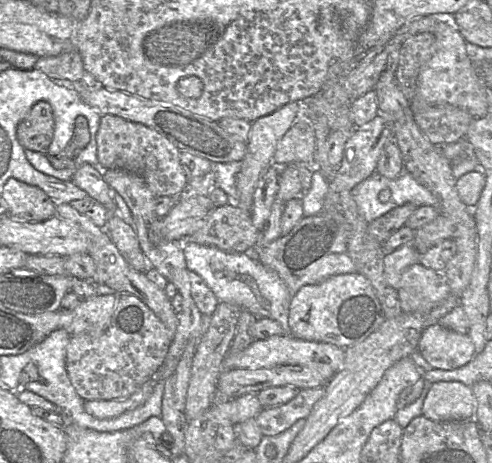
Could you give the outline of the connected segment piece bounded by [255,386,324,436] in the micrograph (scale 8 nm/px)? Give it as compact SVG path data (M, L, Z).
M324 387L299 389L290 401L263 408L255 417L263 436L274 436L290 428L297 420L305 419L314 404L323 396Z

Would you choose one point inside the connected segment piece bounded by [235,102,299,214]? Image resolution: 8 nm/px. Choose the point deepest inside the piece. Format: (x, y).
(266, 132)

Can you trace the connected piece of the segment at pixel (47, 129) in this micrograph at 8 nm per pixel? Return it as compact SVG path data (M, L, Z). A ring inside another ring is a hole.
M48 102L35 103L17 126L17 139L24 149L45 153L54 134L54 115Z

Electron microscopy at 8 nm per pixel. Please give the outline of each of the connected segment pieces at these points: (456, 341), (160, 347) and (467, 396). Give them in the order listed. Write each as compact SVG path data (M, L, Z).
M438 323L423 329L418 350L432 367L445 370L465 365L476 354L468 334L455 332Z
M121 293L110 324L102 335L70 335L66 348L69 379L85 401L124 399L156 377L173 338L173 334L144 302L131 294Z
M460 381L433 382L422 406L422 414L436 421L472 419L475 410L472 388Z

